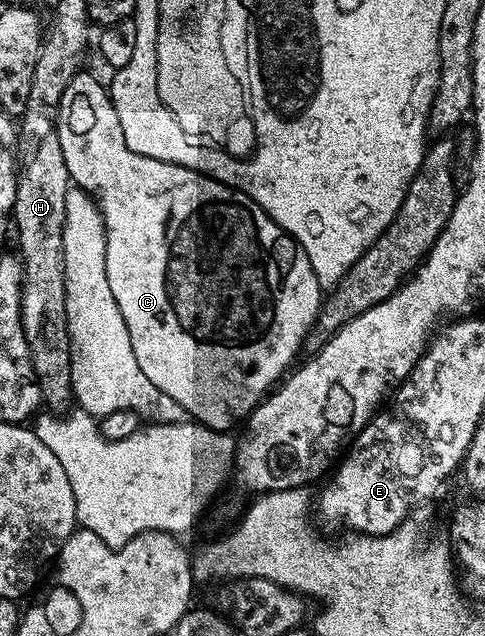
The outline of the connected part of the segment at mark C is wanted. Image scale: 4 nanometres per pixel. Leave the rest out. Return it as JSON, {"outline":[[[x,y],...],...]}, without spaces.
{"outline":[[[86,70],[79,71],[71,78],[63,92],[58,106],[57,132],[70,181],[89,193],[101,209],[107,238],[107,283],[111,286],[111,294],[115,294],[115,302],[119,305],[119,314],[123,314],[123,322],[127,322],[127,334],[131,334],[131,350],[135,350],[139,370],[143,370],[143,374],[147,374],[147,378],[151,378],[151,382],[155,382],[155,386],[163,394],[167,394],[167,398],[175,398],[175,402],[179,402],[179,406],[183,406],[186,414],[196,423],[206,424],[217,432],[232,429],[232,424],[236,420],[244,421],[261,403],[266,393],[290,371],[294,363],[292,360],[296,358],[297,351],[302,351],[308,332],[316,322],[323,301],[323,286],[318,282],[315,270],[311,270],[307,254],[256,202],[247,198],[247,194],[220,184],[213,177],[187,166],[135,154],[135,150],[131,150],[123,138],[123,126],[119,126],[119,114],[115,114],[115,106],[106,85],[100,84]]]}

